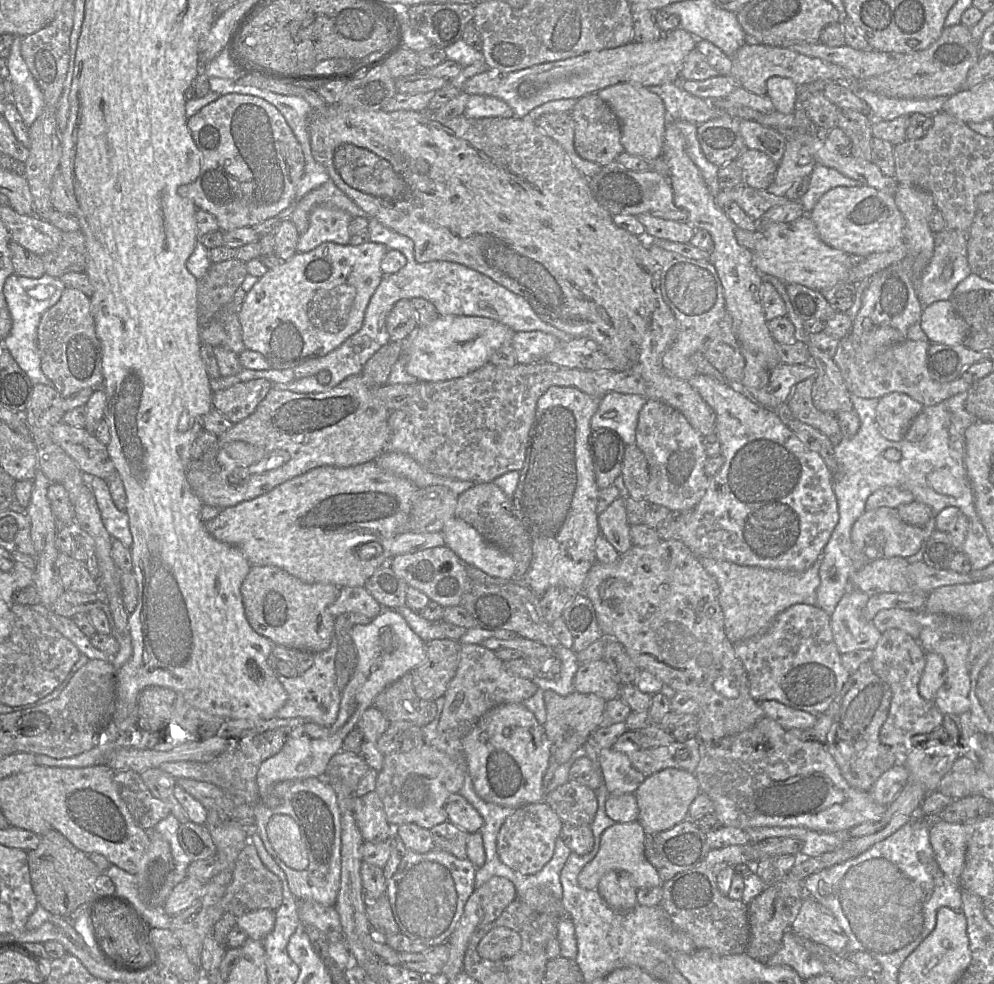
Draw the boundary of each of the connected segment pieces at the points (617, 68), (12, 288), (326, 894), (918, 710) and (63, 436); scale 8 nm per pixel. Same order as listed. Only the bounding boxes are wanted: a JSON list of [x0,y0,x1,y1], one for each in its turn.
[[461,27,698,118],[3,274,66,386],[253,777,341,906],[871,629,943,759],[52,422,116,480]]

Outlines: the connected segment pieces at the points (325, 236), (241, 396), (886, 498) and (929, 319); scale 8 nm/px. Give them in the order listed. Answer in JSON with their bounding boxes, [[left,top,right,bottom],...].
[[297,206,352,252],[213,378,274,424],[851,487,924,574],[920,299,967,345]]

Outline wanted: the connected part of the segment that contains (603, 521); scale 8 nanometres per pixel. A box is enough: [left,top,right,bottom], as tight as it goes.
[598,496,633,553]

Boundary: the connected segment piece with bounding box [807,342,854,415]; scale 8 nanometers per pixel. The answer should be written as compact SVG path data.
M807 342L811 361L816 368L812 401L817 410L837 414L854 410L849 391L834 359Z

